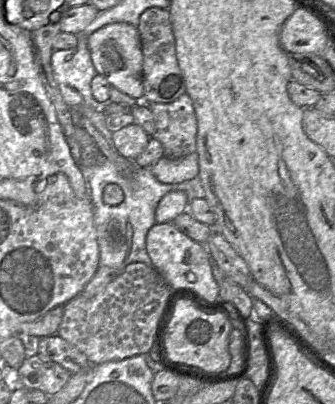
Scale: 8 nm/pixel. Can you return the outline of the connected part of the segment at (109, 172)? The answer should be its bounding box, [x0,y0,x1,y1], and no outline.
[82,159,194,270]

